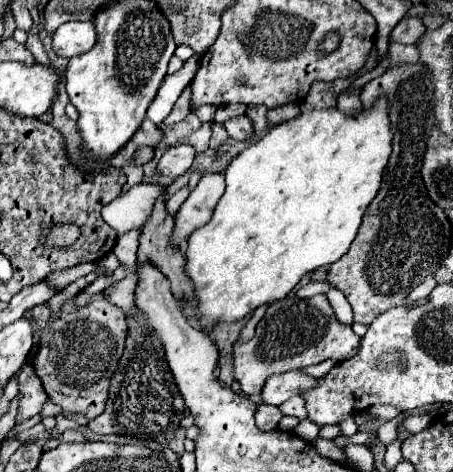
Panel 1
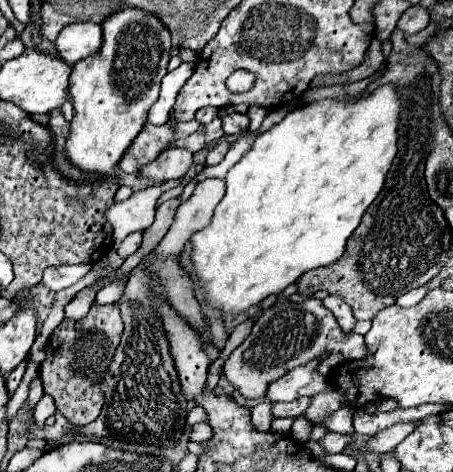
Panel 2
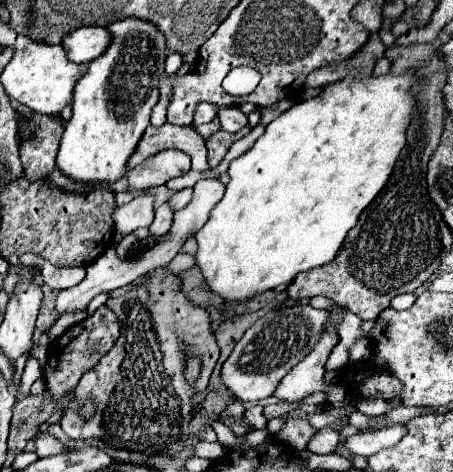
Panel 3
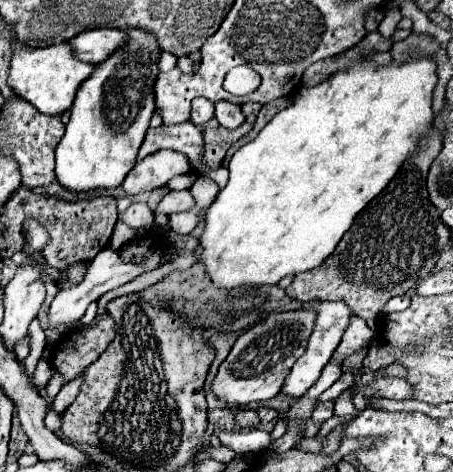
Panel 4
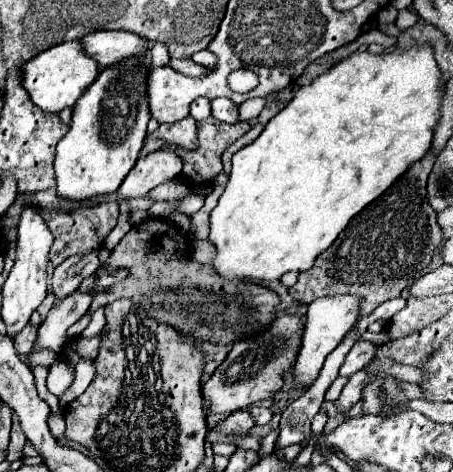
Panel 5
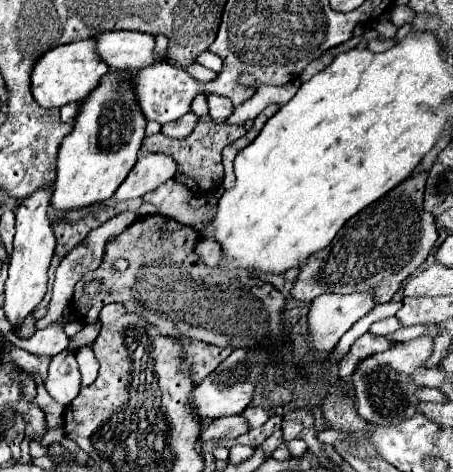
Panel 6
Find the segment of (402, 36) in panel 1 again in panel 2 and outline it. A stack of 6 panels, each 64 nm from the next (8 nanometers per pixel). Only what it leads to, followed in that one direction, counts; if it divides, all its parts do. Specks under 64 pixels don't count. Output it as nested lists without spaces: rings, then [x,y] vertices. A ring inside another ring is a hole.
[[[414,4],[410,6],[398,20],[398,28],[404,30],[404,34],[416,34],[420,30],[424,30],[430,22],[430,14],[426,8],[422,8],[420,4]]]

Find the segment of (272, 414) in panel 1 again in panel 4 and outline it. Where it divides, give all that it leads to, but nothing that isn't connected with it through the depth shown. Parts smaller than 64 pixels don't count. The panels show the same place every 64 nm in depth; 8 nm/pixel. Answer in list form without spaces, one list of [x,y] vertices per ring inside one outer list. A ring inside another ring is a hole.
[[[240,410],[234,418],[234,428],[256,428],[260,424],[254,410]]]

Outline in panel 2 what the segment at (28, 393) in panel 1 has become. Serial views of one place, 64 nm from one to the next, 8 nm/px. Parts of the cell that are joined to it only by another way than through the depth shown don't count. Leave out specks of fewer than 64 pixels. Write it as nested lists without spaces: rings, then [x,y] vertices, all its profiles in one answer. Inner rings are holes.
[[[36,378],[36,380],[30,384],[30,396],[28,396],[28,400],[26,400],[26,404],[30,406],[30,410],[36,406],[36,402],[42,398],[42,394],[44,394],[42,380],[40,380],[40,378]]]

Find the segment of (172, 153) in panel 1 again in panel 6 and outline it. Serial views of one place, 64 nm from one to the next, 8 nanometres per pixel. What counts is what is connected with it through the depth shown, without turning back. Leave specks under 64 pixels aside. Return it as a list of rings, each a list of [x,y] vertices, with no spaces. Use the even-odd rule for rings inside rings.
[[[140,154],[134,168],[126,180],[114,192],[116,202],[126,202],[130,198],[140,198],[146,192],[152,192],[176,172],[176,162],[166,154]]]

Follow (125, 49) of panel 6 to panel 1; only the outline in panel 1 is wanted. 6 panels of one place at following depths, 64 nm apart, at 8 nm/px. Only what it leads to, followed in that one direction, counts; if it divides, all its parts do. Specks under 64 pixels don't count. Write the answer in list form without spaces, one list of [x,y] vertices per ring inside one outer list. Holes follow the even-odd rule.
[[[66,22],[54,32],[54,52],[62,58],[74,58],[88,52],[96,44],[96,28],[92,22]]]

